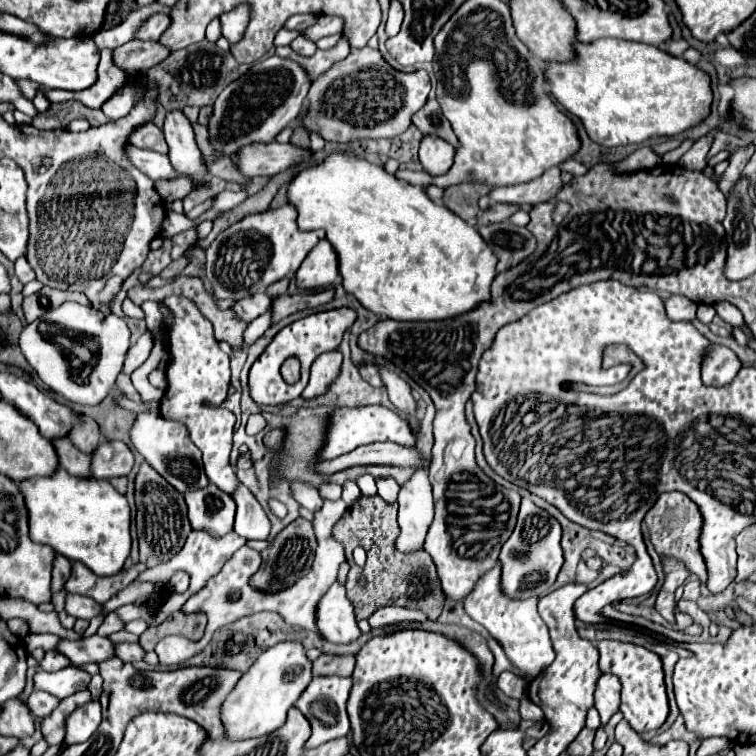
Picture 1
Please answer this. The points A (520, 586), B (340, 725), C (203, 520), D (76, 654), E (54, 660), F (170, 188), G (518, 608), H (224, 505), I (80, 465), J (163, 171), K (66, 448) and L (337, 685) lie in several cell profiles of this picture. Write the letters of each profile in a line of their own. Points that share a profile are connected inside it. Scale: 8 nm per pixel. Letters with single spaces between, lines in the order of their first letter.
A
B L
C H
D
E
F
G
I K
J

